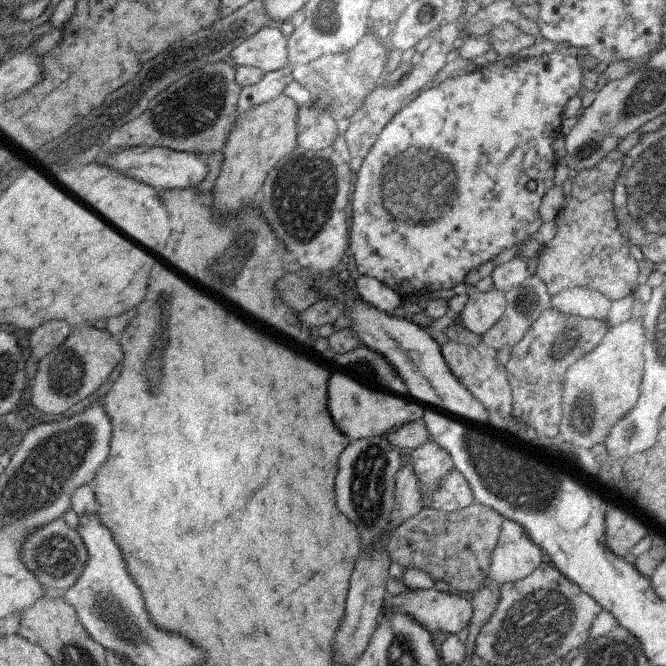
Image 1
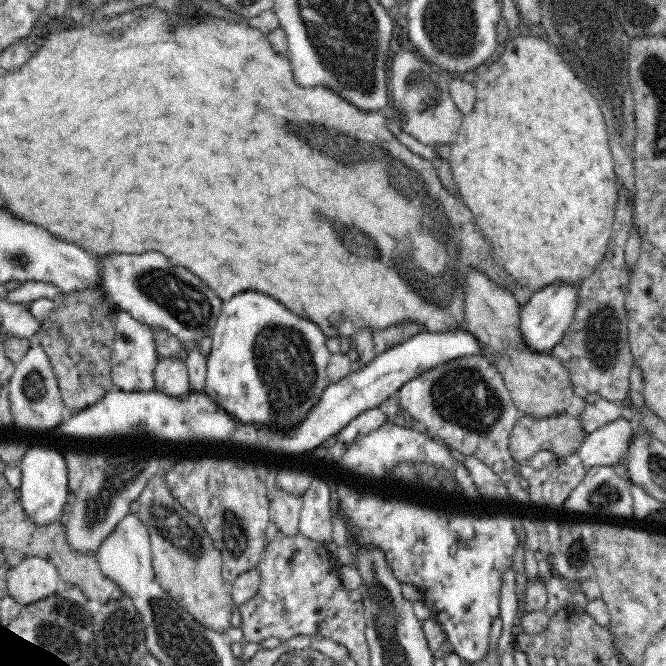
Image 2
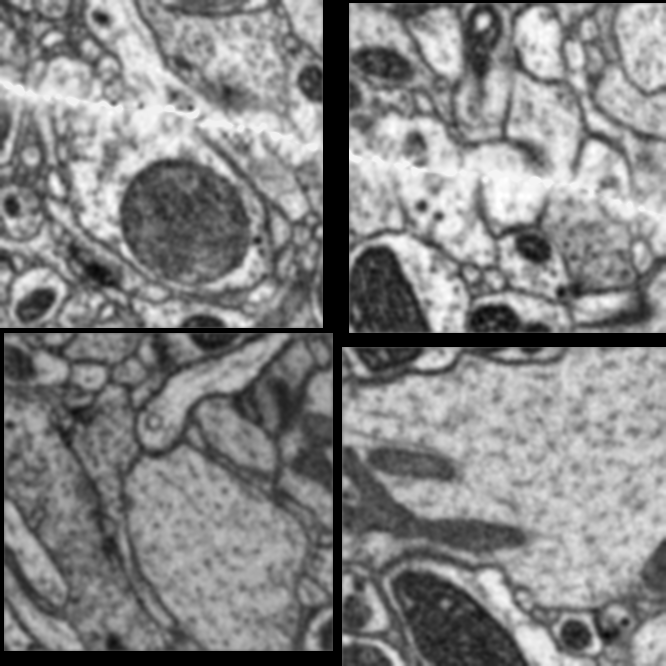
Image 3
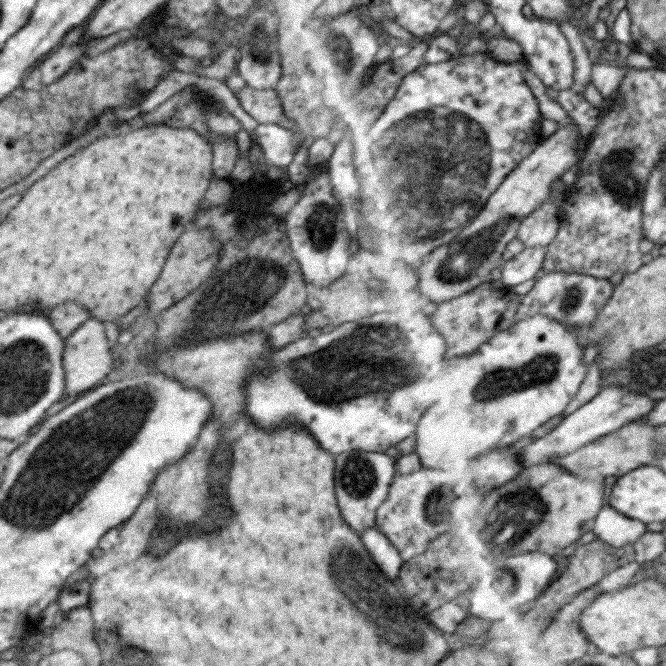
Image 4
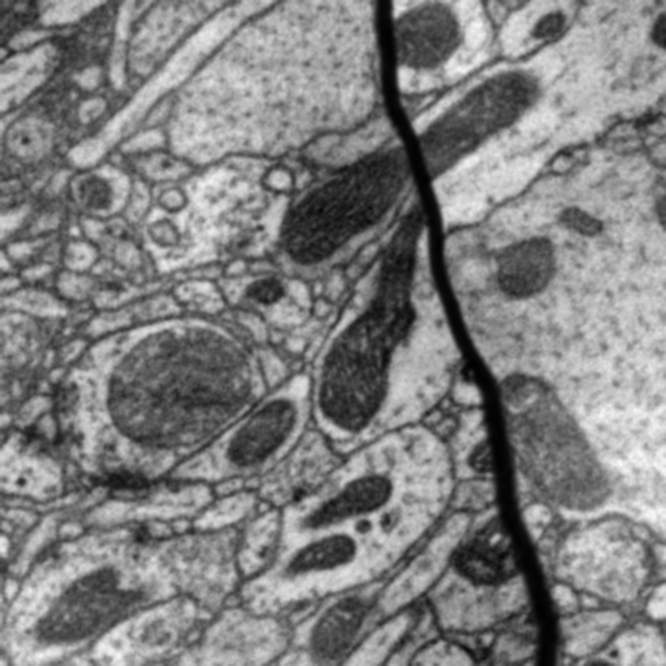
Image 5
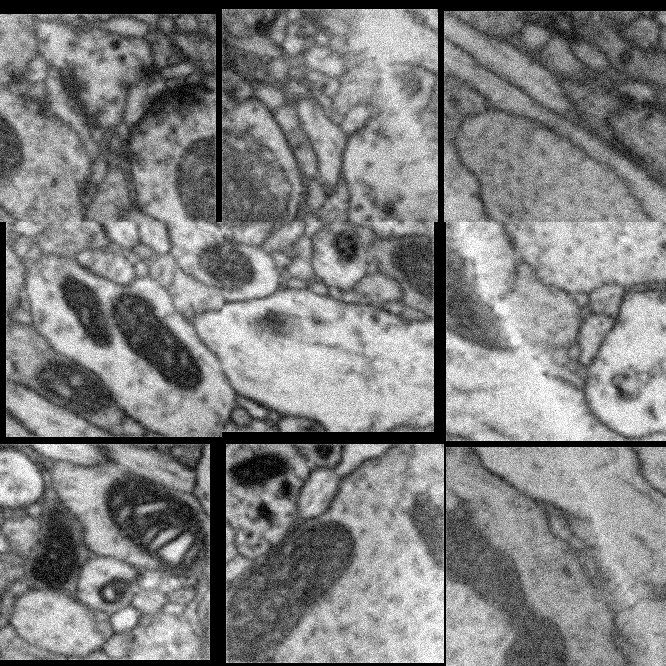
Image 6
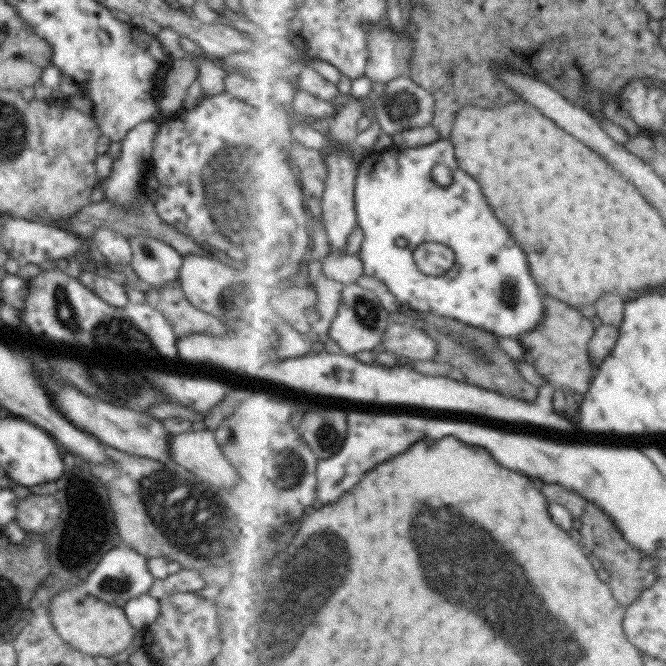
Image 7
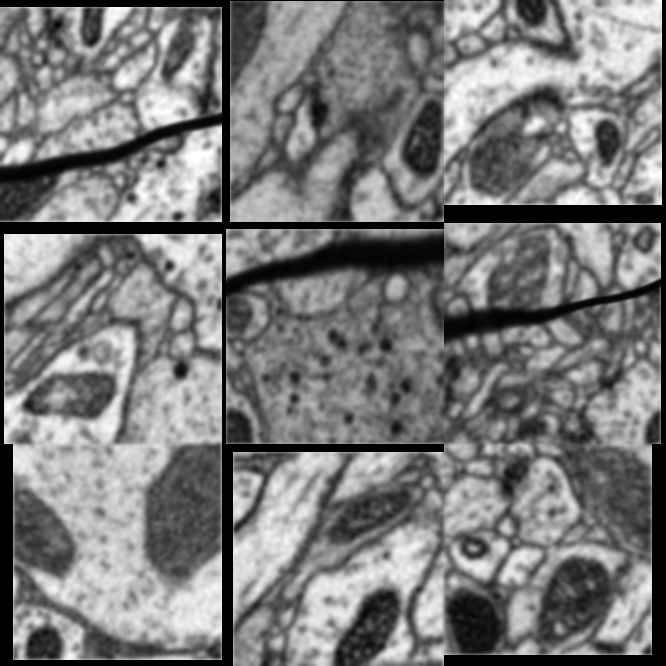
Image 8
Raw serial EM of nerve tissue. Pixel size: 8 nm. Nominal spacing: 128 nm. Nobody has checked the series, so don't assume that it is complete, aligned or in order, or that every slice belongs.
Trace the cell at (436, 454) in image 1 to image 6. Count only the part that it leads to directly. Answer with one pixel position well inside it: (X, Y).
(131, 338)

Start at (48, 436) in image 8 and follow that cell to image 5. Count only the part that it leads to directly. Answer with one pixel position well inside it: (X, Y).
(228, 214)

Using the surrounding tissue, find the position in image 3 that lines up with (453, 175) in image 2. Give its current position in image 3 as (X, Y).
(300, 526)

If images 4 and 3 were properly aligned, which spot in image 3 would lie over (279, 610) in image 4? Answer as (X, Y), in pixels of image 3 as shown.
(613, 426)

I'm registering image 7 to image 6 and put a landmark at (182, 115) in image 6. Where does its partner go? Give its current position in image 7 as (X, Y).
(190, 109)

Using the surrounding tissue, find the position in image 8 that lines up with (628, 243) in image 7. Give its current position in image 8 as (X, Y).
(211, 401)

